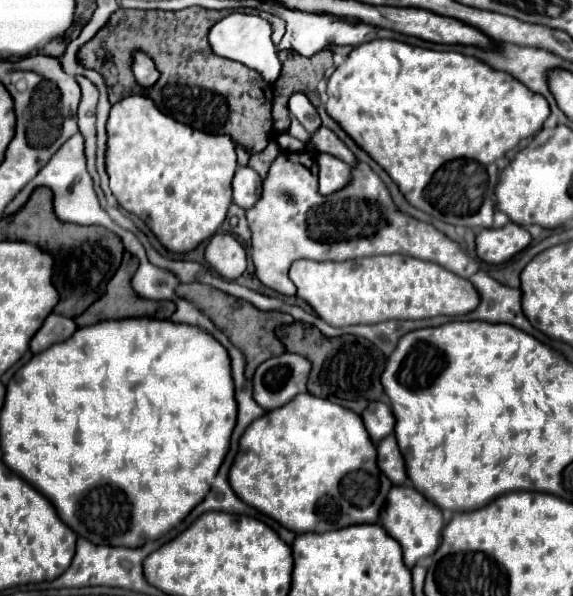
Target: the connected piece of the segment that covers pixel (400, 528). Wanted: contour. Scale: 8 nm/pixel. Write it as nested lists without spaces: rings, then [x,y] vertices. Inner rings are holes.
[[[409,484],[393,486],[389,490],[385,506],[379,514],[379,520],[381,520],[381,526],[385,528],[385,532],[401,544],[403,562],[407,568],[415,566],[415,562],[419,558],[435,554],[435,550],[439,548],[439,538],[441,538],[441,530],[443,530],[443,514],[433,502],[423,498],[423,494],[419,494]]]

